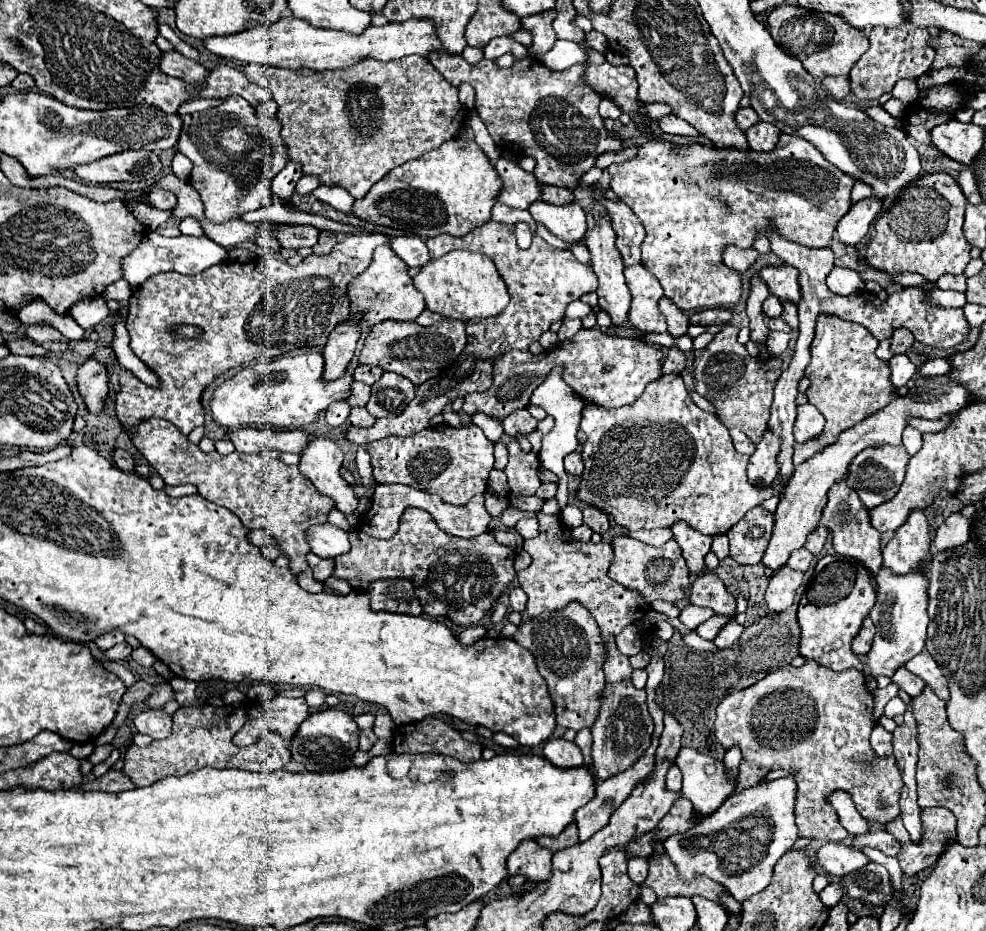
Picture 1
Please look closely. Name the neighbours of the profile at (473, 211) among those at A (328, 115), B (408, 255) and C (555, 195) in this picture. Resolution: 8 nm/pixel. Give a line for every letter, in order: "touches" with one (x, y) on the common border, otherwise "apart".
A: touches (404, 163)
B: touches (419, 236)
C: apart

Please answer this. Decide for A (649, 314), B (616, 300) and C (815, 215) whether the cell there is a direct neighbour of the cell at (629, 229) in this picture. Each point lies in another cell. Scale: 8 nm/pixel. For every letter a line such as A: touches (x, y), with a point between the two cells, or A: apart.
A: touches (632, 264)
B: touches (616, 242)
C: touches (639, 221)

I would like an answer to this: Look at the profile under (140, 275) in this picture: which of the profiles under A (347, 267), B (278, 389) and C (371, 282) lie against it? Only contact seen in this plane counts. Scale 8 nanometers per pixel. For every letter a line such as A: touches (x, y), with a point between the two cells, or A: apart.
A: touches (179, 273)
B: apart
C: apart

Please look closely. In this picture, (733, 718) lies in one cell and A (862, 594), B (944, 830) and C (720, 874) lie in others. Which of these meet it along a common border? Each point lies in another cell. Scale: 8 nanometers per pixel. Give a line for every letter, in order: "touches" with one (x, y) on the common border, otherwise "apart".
A: touches (834, 669)
B: touches (892, 819)
C: touches (794, 805)

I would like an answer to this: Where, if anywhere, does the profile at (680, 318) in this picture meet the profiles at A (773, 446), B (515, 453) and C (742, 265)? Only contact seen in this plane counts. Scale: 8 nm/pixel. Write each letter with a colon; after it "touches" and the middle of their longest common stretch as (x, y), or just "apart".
A: apart
B: apart
C: apart

